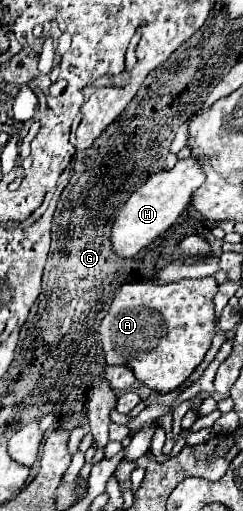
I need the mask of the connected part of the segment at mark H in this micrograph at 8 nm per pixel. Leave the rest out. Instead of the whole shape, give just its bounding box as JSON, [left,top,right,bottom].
[109,155,205,259]

